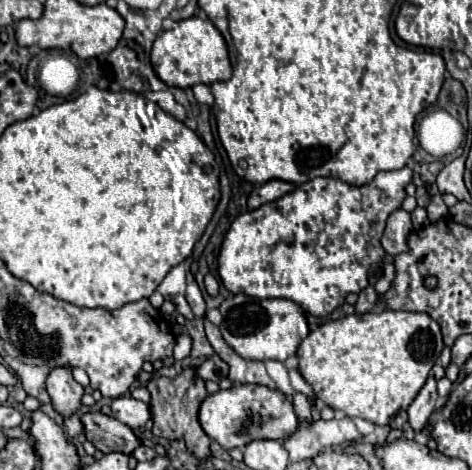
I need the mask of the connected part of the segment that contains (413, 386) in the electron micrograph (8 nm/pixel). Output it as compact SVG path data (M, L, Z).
M368 312L350 314L340 320L330 320L310 332L298 346L300 374L312 386L318 400L334 410L342 410L350 418L364 418L372 424L386 426L400 412L406 410L424 386L432 366L444 348L440 326L424 312Z

